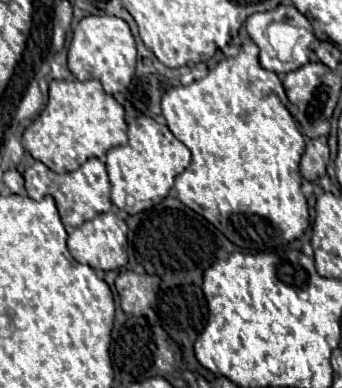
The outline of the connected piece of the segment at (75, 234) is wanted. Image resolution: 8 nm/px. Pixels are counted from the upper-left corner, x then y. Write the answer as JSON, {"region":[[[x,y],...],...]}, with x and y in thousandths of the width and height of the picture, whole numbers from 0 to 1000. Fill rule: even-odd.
{"region":[[[330,546],[284,552],[272,567],[243,572],[237,582],[184,577],[184,588],[196,598],[190,634],[225,675],[260,680],[272,696],[301,696],[301,701],[342,696],[371,680],[368,639],[377,624],[365,593],[374,588],[368,572],[336,557]]]}

